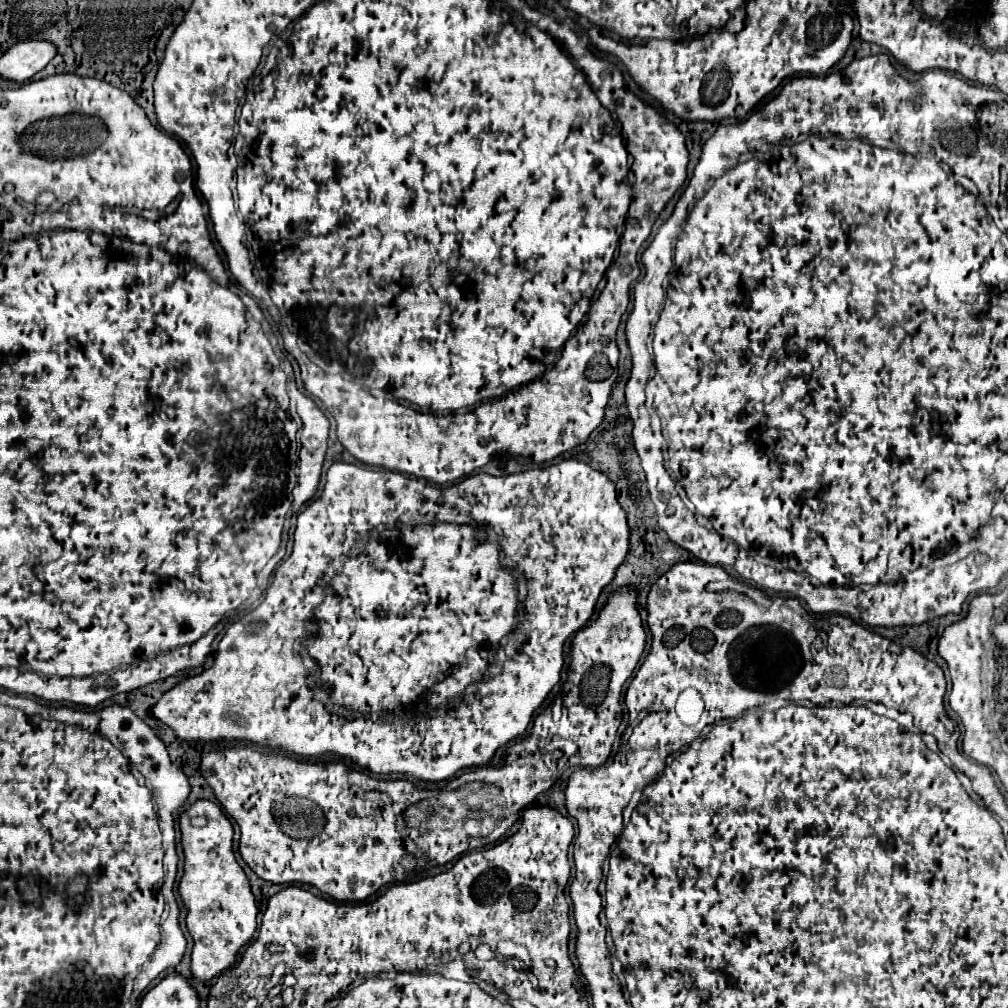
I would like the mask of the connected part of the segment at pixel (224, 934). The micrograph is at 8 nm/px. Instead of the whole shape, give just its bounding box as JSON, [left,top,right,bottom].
[178,800,258,982]

